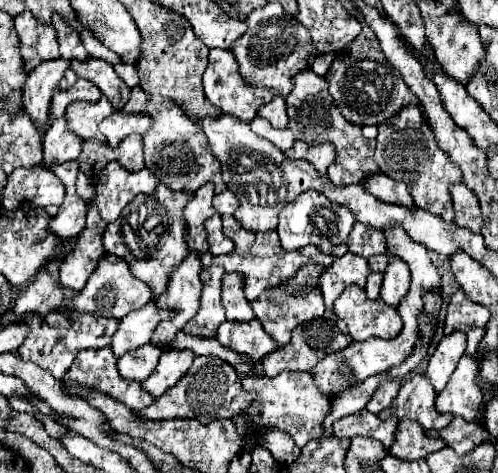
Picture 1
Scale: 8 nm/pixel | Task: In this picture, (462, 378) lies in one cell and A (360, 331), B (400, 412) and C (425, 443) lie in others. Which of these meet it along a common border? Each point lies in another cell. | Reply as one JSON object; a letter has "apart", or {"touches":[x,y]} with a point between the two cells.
{"A":"apart","B":{"touches":[436,410]},"C":"apart"}

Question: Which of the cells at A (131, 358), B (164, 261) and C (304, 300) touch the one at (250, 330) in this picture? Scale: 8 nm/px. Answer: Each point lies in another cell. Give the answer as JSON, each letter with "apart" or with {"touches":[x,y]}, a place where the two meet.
{"A":"apart","B":"apart","C":{"touches":[266,331]}}

